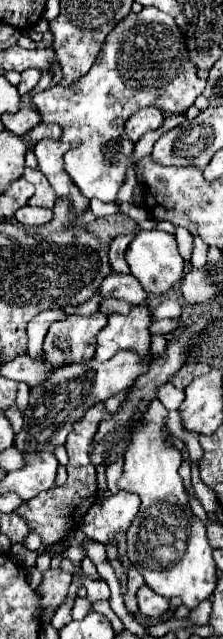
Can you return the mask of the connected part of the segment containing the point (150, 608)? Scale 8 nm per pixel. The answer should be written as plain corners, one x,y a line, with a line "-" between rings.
146,584
140,586
138,590
138,606
142,610
142,614
150,616
150,618
158,618
168,610
168,600
164,600
160,594
156,594
152,588
148,588

